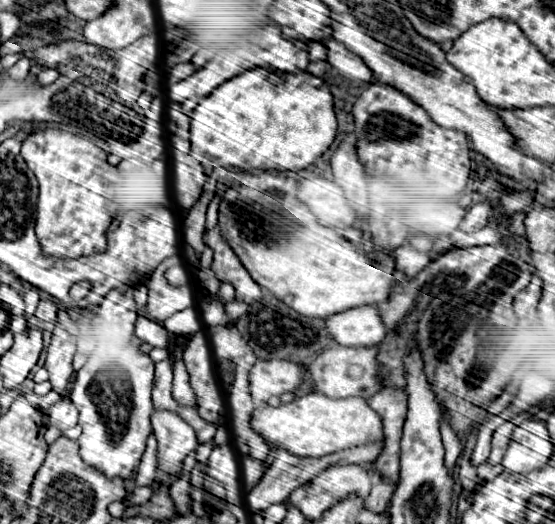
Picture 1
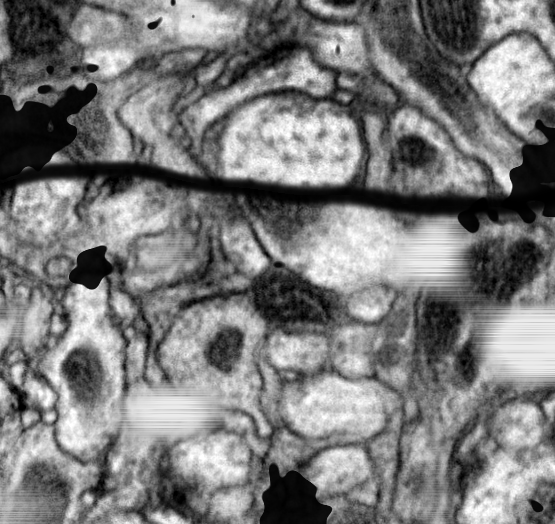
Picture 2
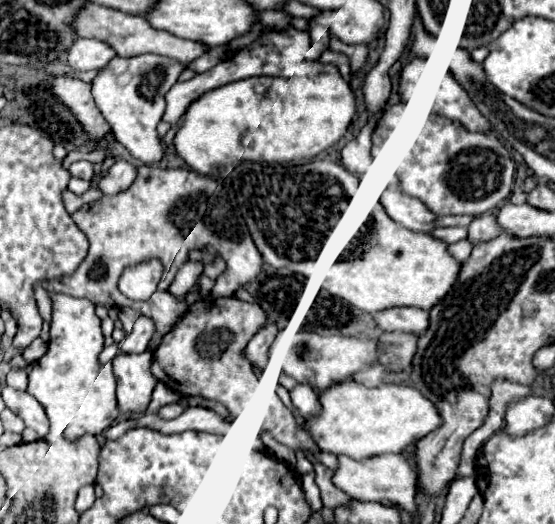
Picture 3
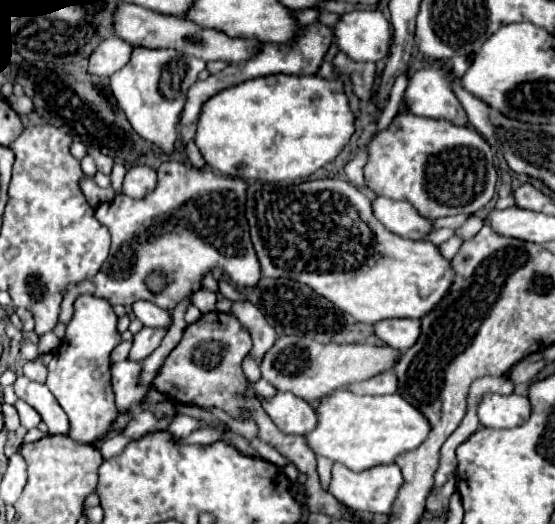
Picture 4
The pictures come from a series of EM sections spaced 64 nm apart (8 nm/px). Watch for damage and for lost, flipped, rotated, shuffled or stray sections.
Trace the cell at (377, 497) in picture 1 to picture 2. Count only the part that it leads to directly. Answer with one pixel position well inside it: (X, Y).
(368, 493)

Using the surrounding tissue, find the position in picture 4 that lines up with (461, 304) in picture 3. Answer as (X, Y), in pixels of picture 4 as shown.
(447, 310)

